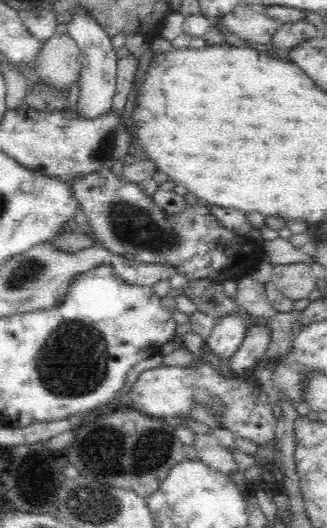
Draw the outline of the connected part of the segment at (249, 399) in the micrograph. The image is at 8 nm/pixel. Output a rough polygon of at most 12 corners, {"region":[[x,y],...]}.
{"region":[[201,359],[140,373],[132,408],[180,422],[194,403],[258,446],[275,439],[268,396]]}

